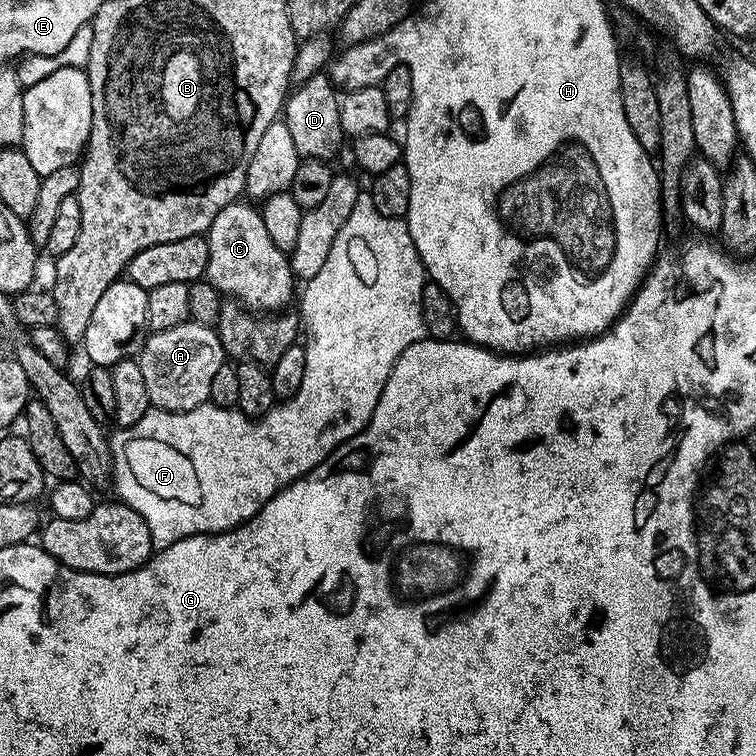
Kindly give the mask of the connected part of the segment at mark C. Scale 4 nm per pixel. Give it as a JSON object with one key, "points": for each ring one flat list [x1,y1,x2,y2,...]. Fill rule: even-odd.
{"points":[[237,202,226,206,218,218,214,218,208,227,206,239,210,246,210,262,206,279,225,297,238,300,249,310,284,310,289,307,288,299,292,296,292,266,289,257,270,238,270,230,266,230,266,222,262,222,259,207,251,203]]}

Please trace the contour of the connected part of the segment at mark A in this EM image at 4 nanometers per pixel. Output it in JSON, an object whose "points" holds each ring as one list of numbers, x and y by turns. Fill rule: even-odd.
{"points":[[191,322,151,333,143,341,138,358,138,370,146,382,150,405,152,408,161,408,163,412,189,412,199,404,209,403,210,382,218,366,226,363,226,353,215,328]]}

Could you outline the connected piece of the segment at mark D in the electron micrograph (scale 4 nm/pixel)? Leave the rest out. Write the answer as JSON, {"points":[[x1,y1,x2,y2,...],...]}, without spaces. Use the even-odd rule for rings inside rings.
{"points":[[324,74,312,76,296,87,291,89,282,109,283,119,290,126,290,134,294,137,294,150,298,150,298,154,305,160,335,161,340,147,346,143,340,117,341,97,337,89]]}

